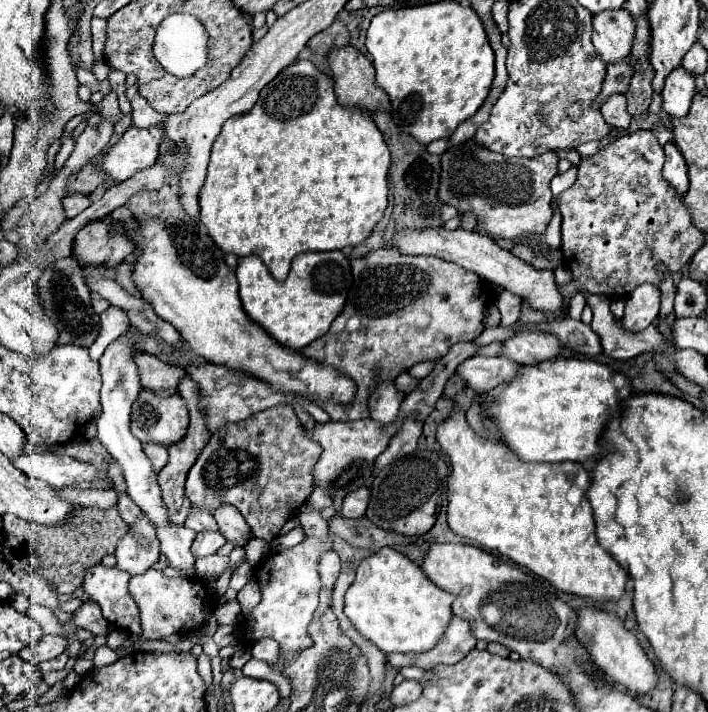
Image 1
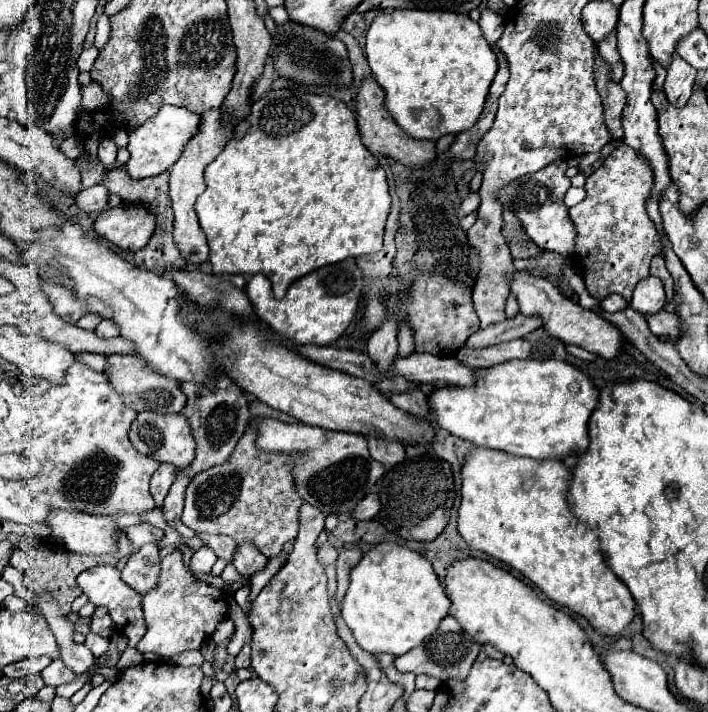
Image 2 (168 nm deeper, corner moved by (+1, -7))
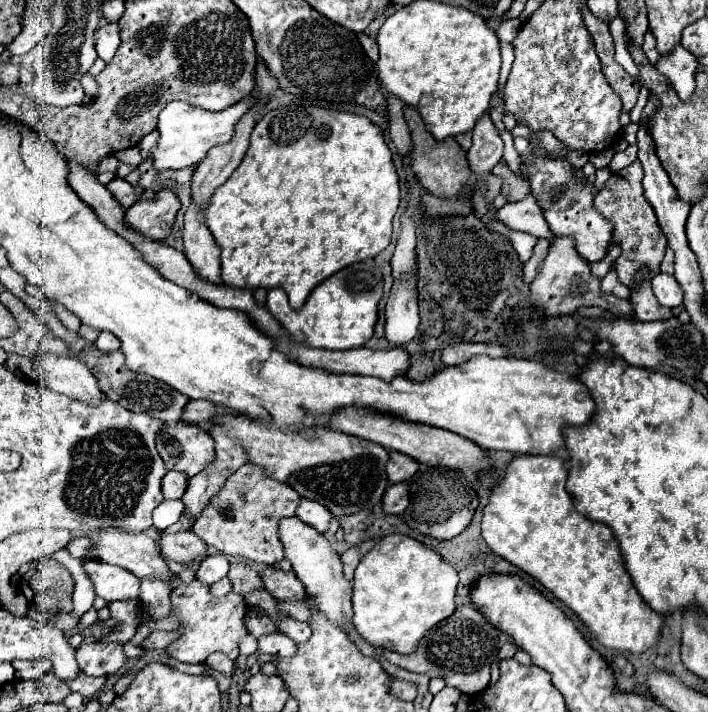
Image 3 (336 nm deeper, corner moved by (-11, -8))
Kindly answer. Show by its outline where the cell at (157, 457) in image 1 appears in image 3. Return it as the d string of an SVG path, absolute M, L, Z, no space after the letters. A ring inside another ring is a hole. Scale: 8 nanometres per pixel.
M168 471L162 479L162 493L164 499L180 499L186 491L188 485L188 477L184 473L178 471Z

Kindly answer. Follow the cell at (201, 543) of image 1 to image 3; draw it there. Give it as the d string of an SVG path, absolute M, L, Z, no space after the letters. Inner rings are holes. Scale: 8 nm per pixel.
M214 553L214 555L208 555L202 563L200 563L200 569L196 573L196 579L206 583L206 585L212 585L216 581L220 581L222 577L228 575L228 569L230 569L230 563L226 559L226 555L220 555L220 553Z

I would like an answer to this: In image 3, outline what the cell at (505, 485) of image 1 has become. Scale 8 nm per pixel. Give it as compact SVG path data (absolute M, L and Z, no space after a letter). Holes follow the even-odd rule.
M522 455L514 459L504 479L492 491L490 503L484 509L482 517L482 537L488 547L540 581L548 591L556 595L568 609L572 609L582 623L592 631L594 639L614 651L644 653L654 647L660 639L664 617L656 613L636 591L620 553L620 543L616 541L612 529L604 523L594 523L588 517L582 517L572 503L572 497L566 491L568 469L562 459L550 455Z

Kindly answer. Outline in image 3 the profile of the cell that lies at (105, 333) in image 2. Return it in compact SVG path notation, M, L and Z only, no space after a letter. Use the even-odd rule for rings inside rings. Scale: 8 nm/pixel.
M102 331L100 337L96 339L96 347L98 347L100 351L118 351L118 349L120 349L120 341L118 341L112 333Z

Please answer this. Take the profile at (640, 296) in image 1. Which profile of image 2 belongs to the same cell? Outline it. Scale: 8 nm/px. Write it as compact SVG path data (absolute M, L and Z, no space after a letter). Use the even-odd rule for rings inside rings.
M648 276L646 280L640 280L638 286L634 288L634 296L630 306L640 312L642 316L650 316L662 310L662 306L666 304L666 296L664 296L664 286L658 278Z

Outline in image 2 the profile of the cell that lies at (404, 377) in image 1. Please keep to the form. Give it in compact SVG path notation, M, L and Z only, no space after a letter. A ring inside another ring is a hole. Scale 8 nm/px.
M398 324L398 356L410 356L410 352L414 352L414 340L412 340L412 332L406 328L406 324Z

